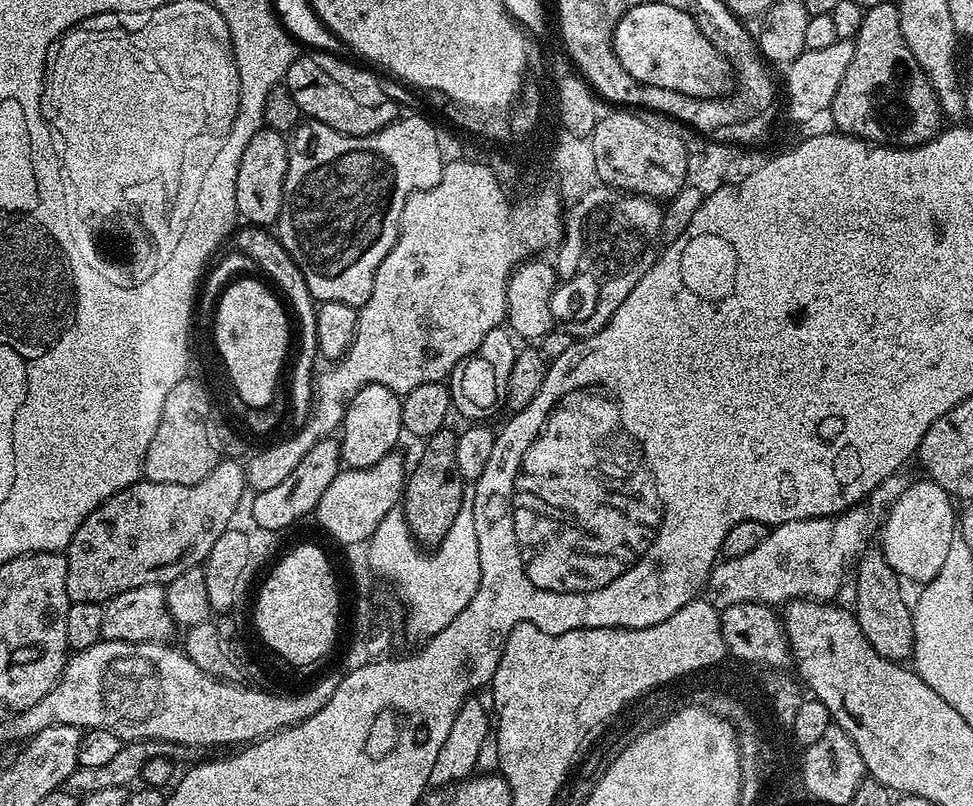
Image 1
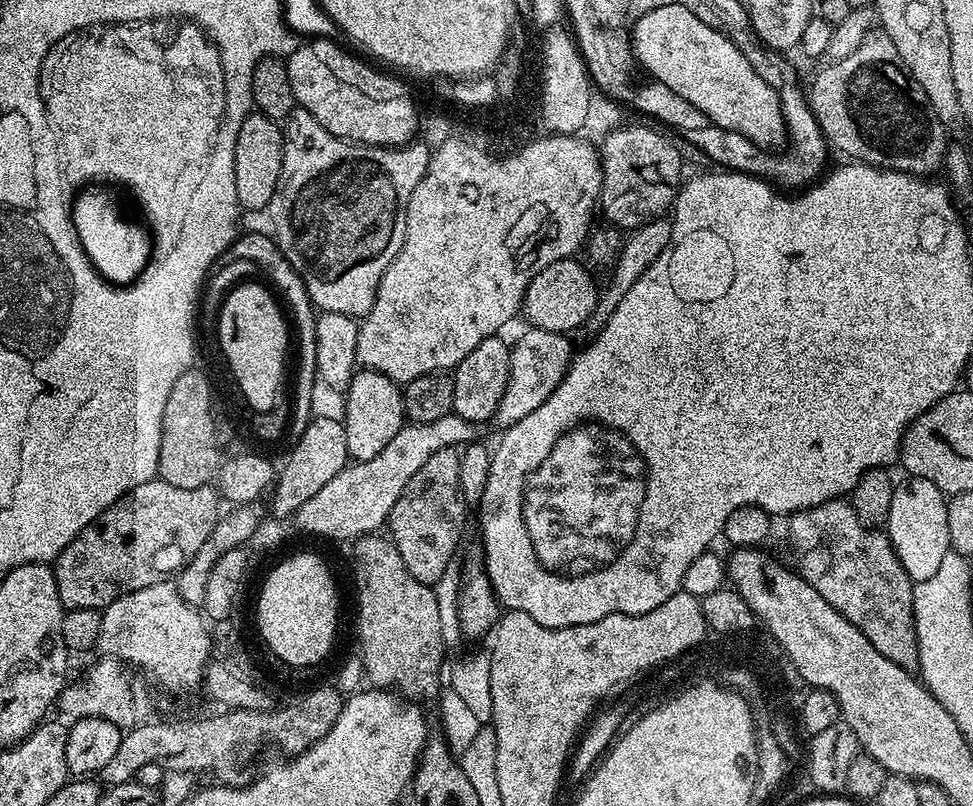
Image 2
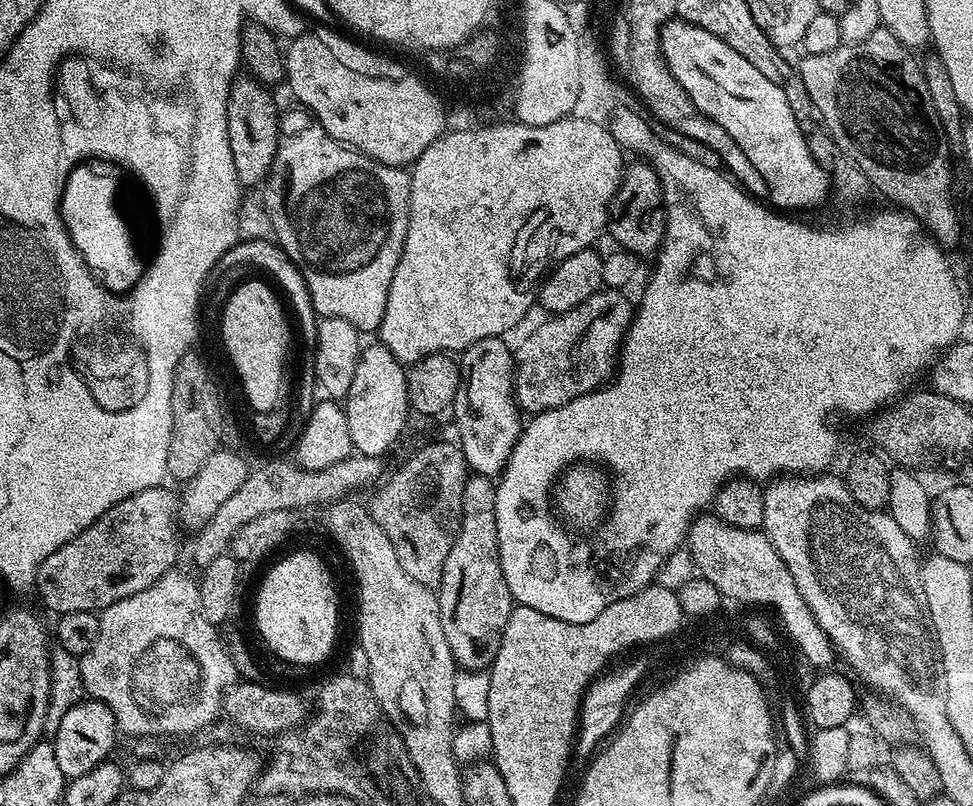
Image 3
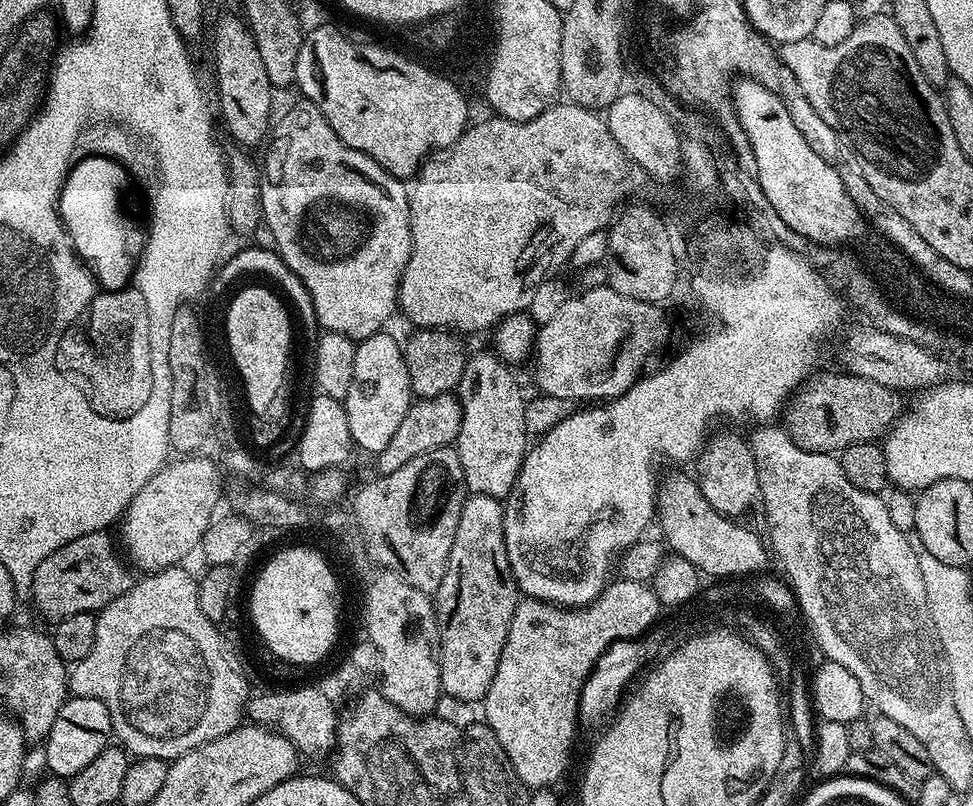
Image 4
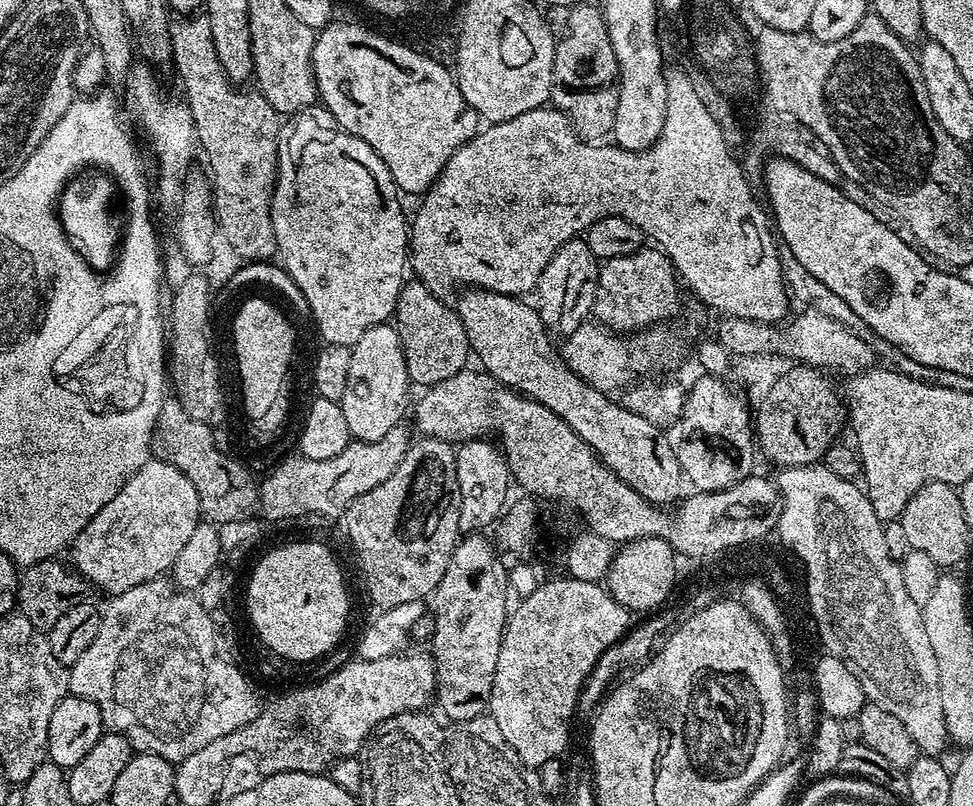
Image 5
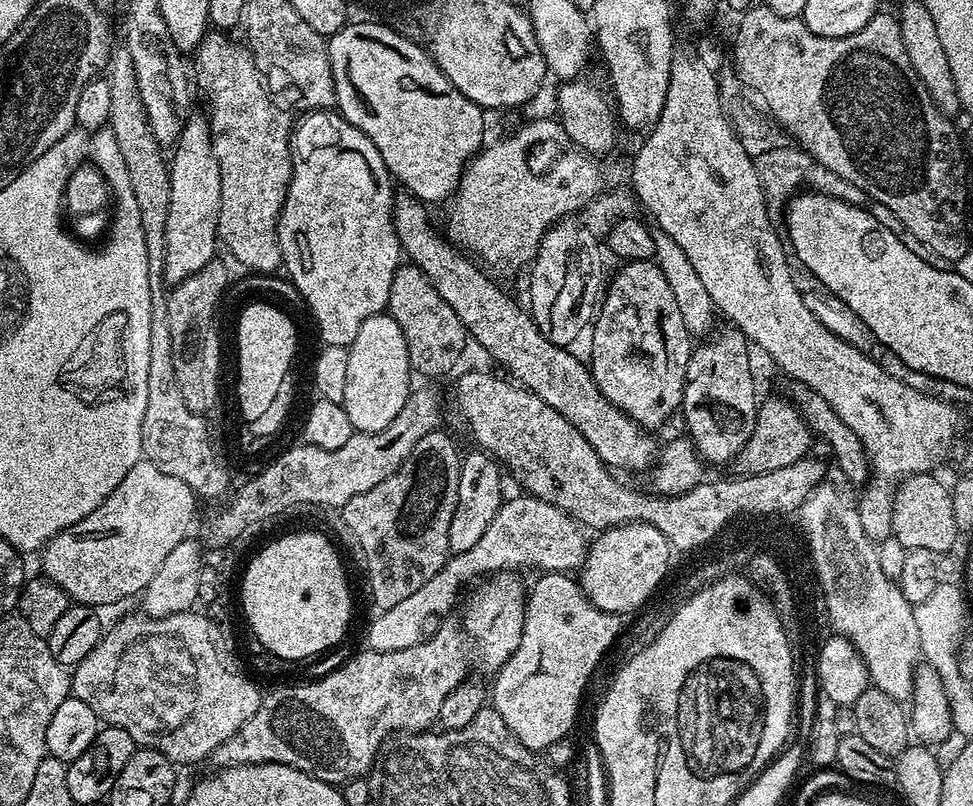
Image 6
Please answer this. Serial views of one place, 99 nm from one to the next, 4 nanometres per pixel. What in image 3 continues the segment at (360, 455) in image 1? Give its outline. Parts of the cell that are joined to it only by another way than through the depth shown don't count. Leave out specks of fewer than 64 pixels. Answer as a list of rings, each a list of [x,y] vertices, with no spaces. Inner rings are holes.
[[[373,342],[365,347],[358,358],[358,370],[354,370],[354,383],[342,401],[346,422],[350,422],[352,447],[362,456],[383,457],[396,444],[396,439],[408,424],[408,374],[384,344]]]

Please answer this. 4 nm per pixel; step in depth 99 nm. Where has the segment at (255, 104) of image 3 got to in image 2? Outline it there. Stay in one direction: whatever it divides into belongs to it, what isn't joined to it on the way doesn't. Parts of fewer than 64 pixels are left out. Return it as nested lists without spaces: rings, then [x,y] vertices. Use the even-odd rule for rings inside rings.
[[[257,110],[249,112],[239,121],[238,138],[234,146],[234,190],[245,213],[263,213],[274,198],[274,190],[278,186],[282,170],[283,153],[284,133],[277,121]]]

